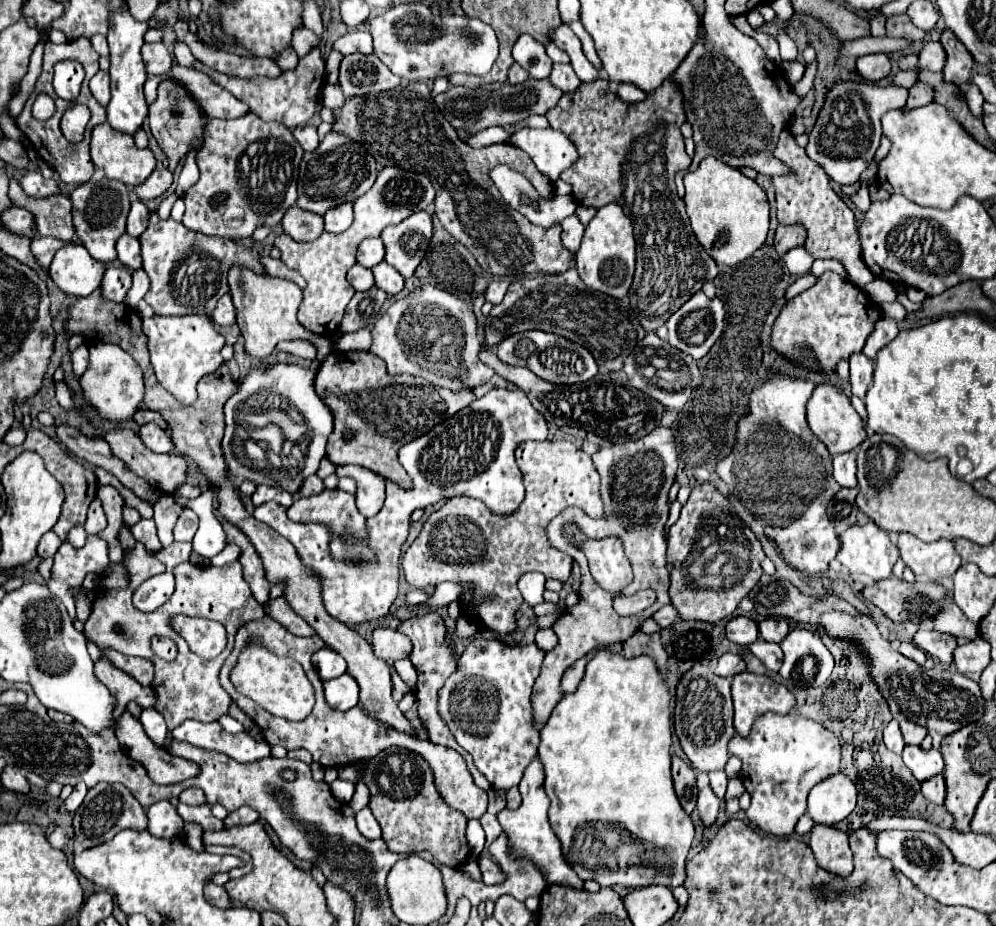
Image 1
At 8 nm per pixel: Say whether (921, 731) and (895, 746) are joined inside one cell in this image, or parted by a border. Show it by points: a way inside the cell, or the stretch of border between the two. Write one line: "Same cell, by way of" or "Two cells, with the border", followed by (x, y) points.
Two cells, with the border (899, 719), (900, 729), (902, 731), (904, 743), (906, 744), (906, 746)

